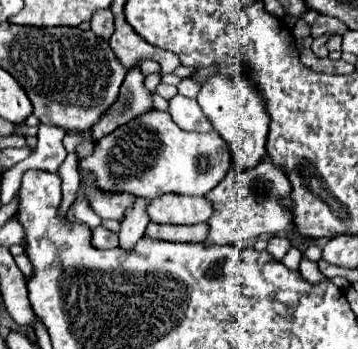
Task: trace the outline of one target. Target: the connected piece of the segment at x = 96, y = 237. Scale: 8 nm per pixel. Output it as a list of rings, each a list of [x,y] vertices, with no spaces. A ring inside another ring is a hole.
[[[97,227],[91,231],[91,245],[97,249],[113,249],[117,247],[117,235],[107,231],[105,227]]]

